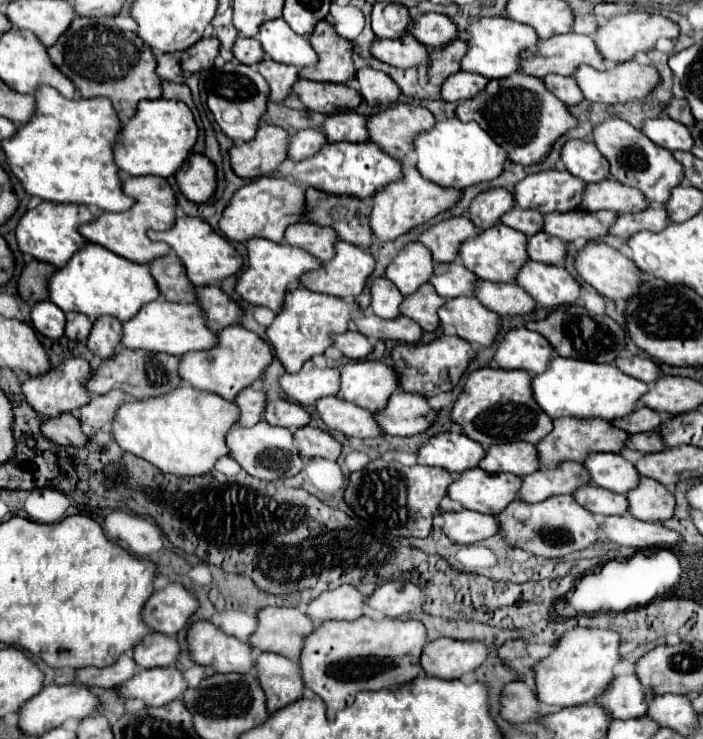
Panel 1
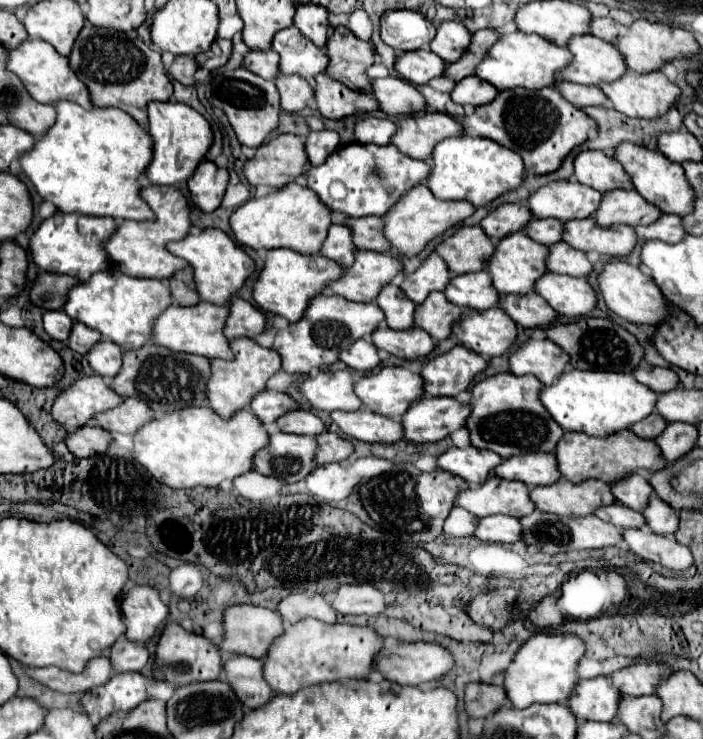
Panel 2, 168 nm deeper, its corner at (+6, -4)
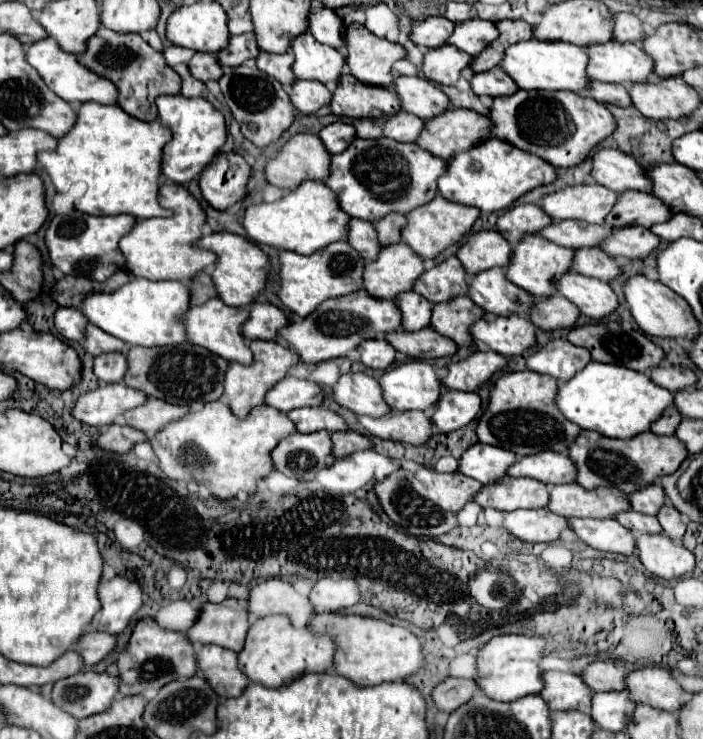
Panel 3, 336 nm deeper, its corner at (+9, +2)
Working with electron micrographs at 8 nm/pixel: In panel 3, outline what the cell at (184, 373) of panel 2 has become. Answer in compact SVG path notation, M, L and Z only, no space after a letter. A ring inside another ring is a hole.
M178 344L178 346L160 346L160 348L130 348L128 356L128 370L122 382L134 390L144 392L146 396L160 398L172 404L190 406L194 402L212 402L218 400L224 392L222 380L226 370L226 360L208 352L202 346L194 344Z

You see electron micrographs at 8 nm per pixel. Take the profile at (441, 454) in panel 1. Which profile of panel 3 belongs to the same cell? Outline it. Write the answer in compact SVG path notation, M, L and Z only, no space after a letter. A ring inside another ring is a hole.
M476 442L460 456L458 470L482 484L492 484L506 474L506 468L514 464L516 454L496 446Z

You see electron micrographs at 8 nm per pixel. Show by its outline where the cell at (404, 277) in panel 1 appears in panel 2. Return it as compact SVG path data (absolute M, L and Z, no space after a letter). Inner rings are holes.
M433 252L417 272L409 274L409 278L405 278L405 282L401 284L403 292L415 302L415 304L421 304L429 292L443 292L449 284L449 268L445 264L445 260Z

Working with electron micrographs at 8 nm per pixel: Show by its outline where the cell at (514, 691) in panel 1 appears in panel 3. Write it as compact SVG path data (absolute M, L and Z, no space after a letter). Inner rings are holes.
M446 678L442 684L438 684L432 692L432 698L436 706L444 712L452 712L460 708L464 702L468 702L478 692L478 684L474 680L464 678Z

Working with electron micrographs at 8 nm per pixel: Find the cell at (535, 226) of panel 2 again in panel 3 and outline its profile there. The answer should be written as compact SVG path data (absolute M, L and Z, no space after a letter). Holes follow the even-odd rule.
M560 220L548 224L546 230L540 232L546 240L566 246L566 248L580 248L580 246L598 246L610 234L608 226L592 226L578 220Z

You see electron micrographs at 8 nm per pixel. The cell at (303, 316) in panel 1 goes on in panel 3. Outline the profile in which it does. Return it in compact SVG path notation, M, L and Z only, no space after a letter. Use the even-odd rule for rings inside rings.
M356 290L348 296L340 298L328 298L324 300L310 316L296 324L288 324L278 330L278 336L284 338L298 358L306 364L318 364L324 360L332 360L338 356L346 356L350 350L354 350L362 340L368 338L382 338L382 334L398 330L402 322L400 310L392 300L380 300L372 298L364 290Z

